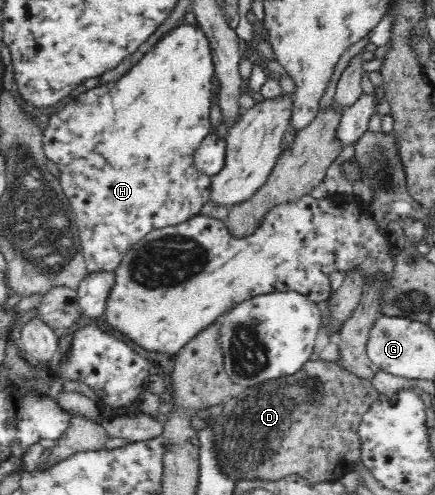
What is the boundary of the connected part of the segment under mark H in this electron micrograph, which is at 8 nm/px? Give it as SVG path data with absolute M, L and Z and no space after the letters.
M199 22L198 24L178 24L173 30L166 32L143 54L139 62L136 62L135 66L132 66L118 81L107 82L81 93L75 103L66 104L60 112L51 116L47 128L42 133L44 151L46 158L54 162L61 173L59 182L73 209L75 228L80 236L88 272L115 271L127 251L147 236L151 230L173 226L194 217L199 214L203 204L211 199L212 180L203 177L202 173L195 167L194 154L201 142L211 133L210 110L213 105L213 72L214 58L211 54L211 41L207 38L206 30Z

